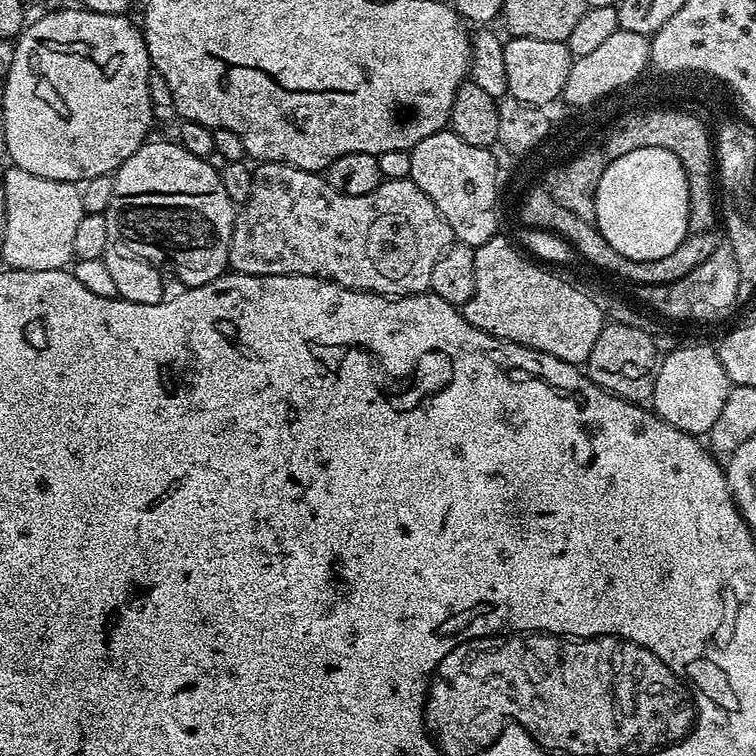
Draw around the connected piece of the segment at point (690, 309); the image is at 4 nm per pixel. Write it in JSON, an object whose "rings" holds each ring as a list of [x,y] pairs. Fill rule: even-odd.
{"rings":[[[718,246],[685,277],[669,284],[648,286],[648,304],[658,315],[668,320],[697,320],[700,324],[712,324],[715,320],[726,319],[738,307],[736,282],[739,279],[738,262],[734,262],[732,249]]]}

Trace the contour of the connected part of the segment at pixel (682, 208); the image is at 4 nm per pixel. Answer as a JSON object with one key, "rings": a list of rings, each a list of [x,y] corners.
{"rings":[[[646,146],[633,152],[631,156],[623,157],[616,165],[606,166],[606,172],[602,175],[602,182],[598,182],[596,196],[596,218],[594,221],[596,228],[601,232],[603,243],[614,246],[614,250],[618,250],[620,256],[625,256],[631,260],[652,260],[666,258],[673,254],[674,250],[684,239],[690,235],[689,231],[689,215],[688,215],[688,179],[686,172],[682,166],[682,162],[678,162],[678,158],[674,154],[670,154],[670,150],[659,148],[658,146]]]}

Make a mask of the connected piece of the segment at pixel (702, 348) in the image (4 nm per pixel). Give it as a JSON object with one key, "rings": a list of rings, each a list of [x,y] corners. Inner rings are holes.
{"rings":[[[711,343],[688,344],[659,361],[650,408],[671,428],[700,438],[718,422],[718,414],[722,406],[726,406],[726,394],[732,387],[732,380],[726,370],[722,370],[722,362]]]}

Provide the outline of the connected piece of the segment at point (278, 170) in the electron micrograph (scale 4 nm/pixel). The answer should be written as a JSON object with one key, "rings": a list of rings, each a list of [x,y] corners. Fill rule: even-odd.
{"rings":[[[260,162],[255,167],[256,173],[252,176],[252,189],[248,192],[248,201],[245,202],[244,209],[242,207],[239,209],[236,225],[232,227],[228,251],[231,271],[255,276],[320,276],[323,280],[333,280],[335,284],[356,288],[360,292],[377,292],[379,296],[415,296],[429,291],[428,283],[430,273],[434,271],[434,262],[438,262],[440,255],[454,243],[454,237],[446,218],[442,218],[438,206],[434,206],[434,202],[430,202],[430,198],[426,198],[426,194],[418,190],[418,186],[411,178],[385,180],[373,192],[365,196],[344,196],[341,192],[336,192],[331,188],[327,179],[318,172],[307,172],[298,166],[278,162]]]}

